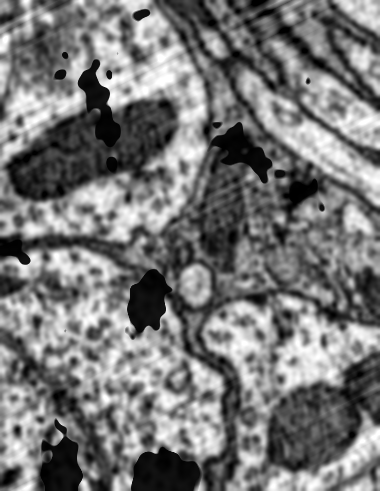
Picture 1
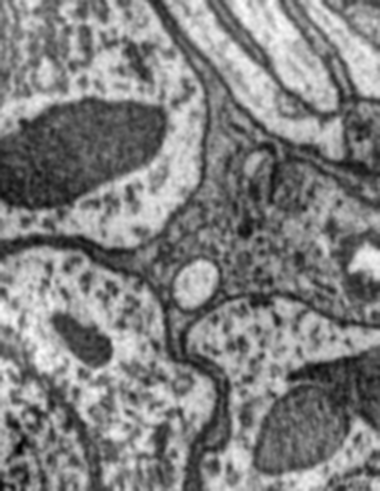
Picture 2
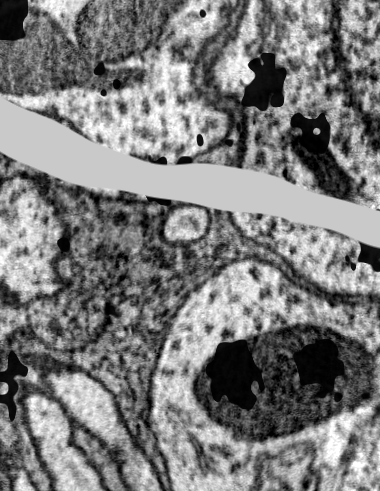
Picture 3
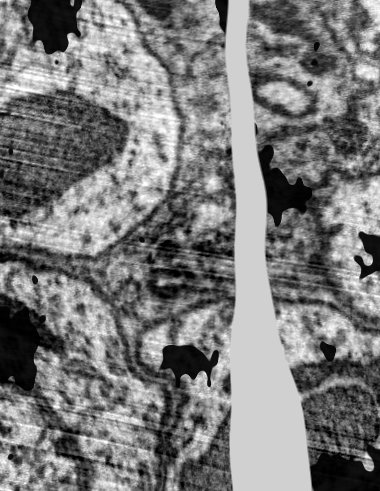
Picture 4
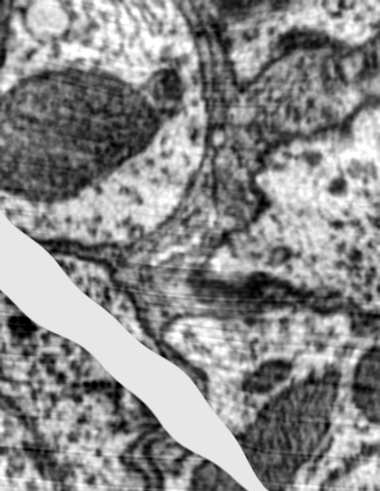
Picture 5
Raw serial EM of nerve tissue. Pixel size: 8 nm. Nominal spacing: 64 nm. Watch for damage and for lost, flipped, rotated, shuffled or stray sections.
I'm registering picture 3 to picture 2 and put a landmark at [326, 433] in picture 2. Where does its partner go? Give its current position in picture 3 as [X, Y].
[96, 14]

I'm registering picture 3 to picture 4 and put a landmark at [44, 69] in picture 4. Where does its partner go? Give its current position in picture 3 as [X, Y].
[273, 468]

